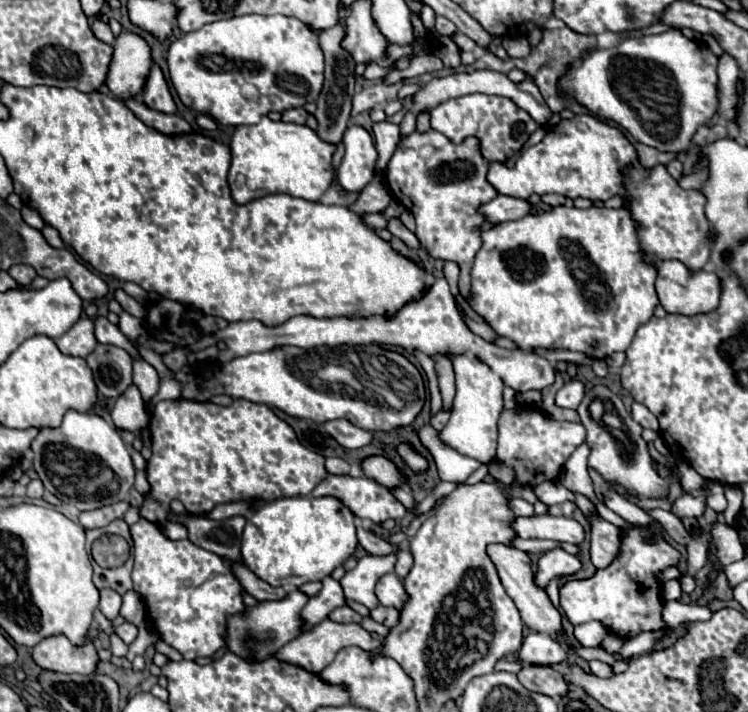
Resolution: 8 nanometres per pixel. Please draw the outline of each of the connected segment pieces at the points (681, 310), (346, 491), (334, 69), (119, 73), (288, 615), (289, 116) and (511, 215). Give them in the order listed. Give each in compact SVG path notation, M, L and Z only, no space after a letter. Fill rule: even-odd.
M663 261L657 267L657 281L655 289L659 295L659 301L667 313L677 313L677 315L699 315L699 313L711 313L719 305L721 297L721 281L717 273L713 271L689 271L681 261Z
M327 475L313 491L313 497L337 497L361 519L381 523L385 519L405 517L407 509L389 493L387 487L373 479L353 479L349 475Z
M337 23L331 29L325 29L319 33L319 45L325 53L325 83L323 91L317 97L317 109L315 109L315 119L317 119L317 129L315 133L323 139L329 141L331 145L339 145L343 131L347 129L347 123L351 119L351 99L355 95L355 61L349 57L349 51L341 47L341 41L345 37L345 25Z
M121 31L113 43L113 61L109 63L105 85L121 101L139 97L147 83L151 65L149 43L131 31Z
M291 589L283 599L279 601L257 601L253 607L245 607L241 613L231 615L227 619L227 629L225 629L225 647L227 651L235 653L241 659L255 659L257 663L267 661L275 657L275 653L287 645L289 641L297 639L299 635L305 633L305 623L301 619L301 609L309 597L299 591Z
M299 107L299 109L289 109L289 111L285 111L285 113L283 113L283 119L285 119L285 121L289 121L289 123L303 125L303 123L307 121L307 115L309 115L309 113L307 113L305 109L301 109L301 107Z
M497 195L493 201L481 205L481 213L491 225L515 221L529 213L529 201L507 197L507 195Z

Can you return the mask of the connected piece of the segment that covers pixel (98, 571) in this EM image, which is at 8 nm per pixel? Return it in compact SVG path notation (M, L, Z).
M129 557L129 561L125 561L121 567L115 569L103 569L99 565L93 565L93 583L97 589L109 587L119 595L123 595L133 587L131 569L133 569L133 557Z

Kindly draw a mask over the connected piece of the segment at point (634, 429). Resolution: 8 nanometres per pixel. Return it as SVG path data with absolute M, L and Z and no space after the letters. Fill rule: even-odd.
M597 385L597 387L593 387L593 389L589 389L589 391L585 393L585 399L581 401L581 405L579 405L577 411L579 411L579 417L581 417L583 427L587 429L587 445L589 445L589 449L591 449L591 453L589 453L589 467L591 467L591 469L595 469L607 483L615 483L615 485L625 487L627 491L635 491L639 497L653 497L653 499L661 499L661 497L663 497L663 499L665 499L665 497L669 495L669 481L665 481L665 479L653 469L653 461L651 461L651 457L649 457L647 443L645 443L643 437L641 437L643 427L631 419L631 413L625 411L623 401L621 401L615 393L611 393L605 385ZM593 399L609 399L609 401L615 405L615 409L617 409L619 417L623 419L623 425L629 429L631 441L633 441L633 445L635 445L635 451L633 451L633 455L629 455L629 459L625 459L625 457L621 455L621 445L607 433L607 429L605 429L603 425L599 425L597 421L593 421L593 417L591 417L591 413L589 413L589 405L591 405Z

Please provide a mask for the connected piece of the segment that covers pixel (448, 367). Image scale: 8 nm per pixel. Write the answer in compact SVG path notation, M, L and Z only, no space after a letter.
M433 355L431 359L435 361L435 373L437 373L437 383L441 389L443 405L445 405L445 409L451 409L451 403L455 397L455 377L453 377L451 359L445 355Z

